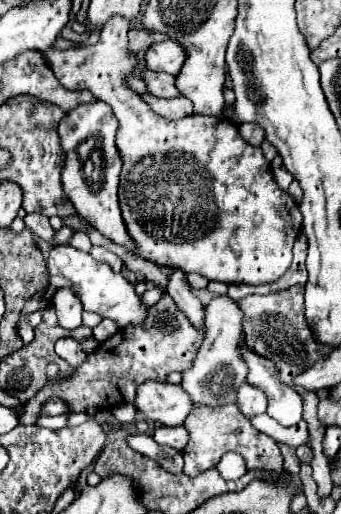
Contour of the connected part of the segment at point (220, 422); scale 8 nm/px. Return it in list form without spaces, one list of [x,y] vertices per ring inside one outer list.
[[[234,404],[226,406],[204,406],[196,408],[188,420],[186,420],[186,430],[190,434],[190,442],[184,448],[184,474],[188,476],[198,476],[200,472],[208,468],[216,468],[218,460],[226,450],[240,452],[242,458],[246,460],[248,468],[282,468],[282,452],[278,448],[278,442],[262,432],[258,432]]]

